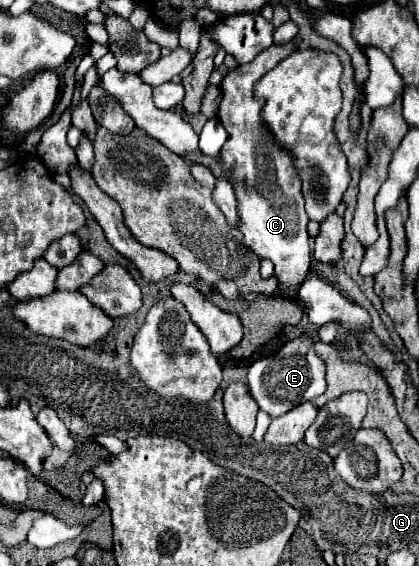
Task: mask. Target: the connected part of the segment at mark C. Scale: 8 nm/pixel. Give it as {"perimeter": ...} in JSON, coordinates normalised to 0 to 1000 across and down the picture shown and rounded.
{"perimeter":[[[697,76],[649,80],[597,111],[539,129],[525,150],[530,178],[520,193],[520,210],[544,231],[544,249],[520,277],[544,302],[568,355],[568,408],[582,415],[582,429],[616,454],[635,454],[654,465],[654,486],[663,489],[673,511],[706,507],[740,475],[745,447],[730,412],[735,380],[726,376],[716,316],[697,295],[697,277],[663,263],[649,239],[621,221],[621,193],[630,182],[601,168],[601,154],[635,125],[659,118],[663,108],[687,101],[702,87],[706,83]]]}

